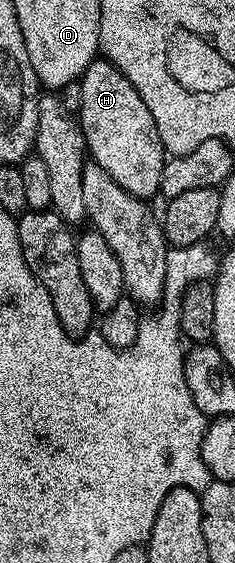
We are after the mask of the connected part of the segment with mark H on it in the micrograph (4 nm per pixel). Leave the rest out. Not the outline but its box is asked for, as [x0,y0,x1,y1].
[78,56,166,200]

